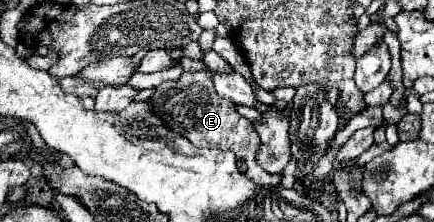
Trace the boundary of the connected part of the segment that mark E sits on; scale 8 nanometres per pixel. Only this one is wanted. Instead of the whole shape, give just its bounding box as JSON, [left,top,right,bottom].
[147,67,281,187]

